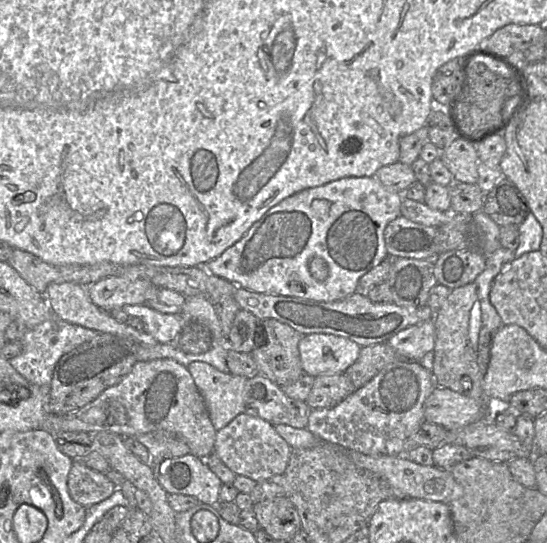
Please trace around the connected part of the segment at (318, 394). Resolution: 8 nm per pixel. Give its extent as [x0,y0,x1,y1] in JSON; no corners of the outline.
[306,373,356,409]

